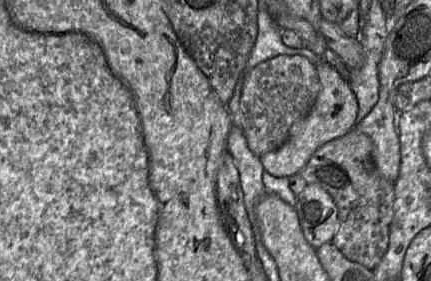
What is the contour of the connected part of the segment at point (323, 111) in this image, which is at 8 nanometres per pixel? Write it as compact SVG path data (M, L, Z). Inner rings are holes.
M325 60L316 63L315 67L321 87L312 109L291 126L289 136L281 147L259 157L264 170L274 177L299 174L319 147L346 135L355 127L358 102L348 80Z

